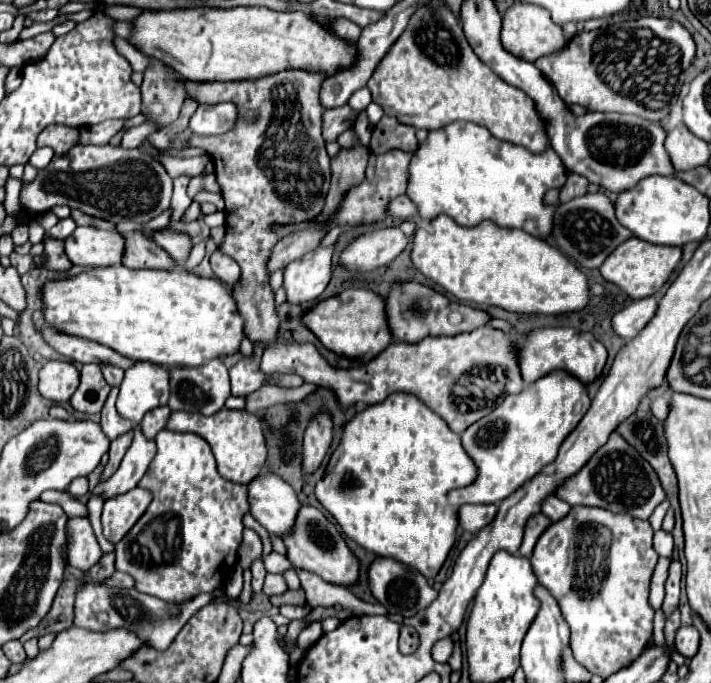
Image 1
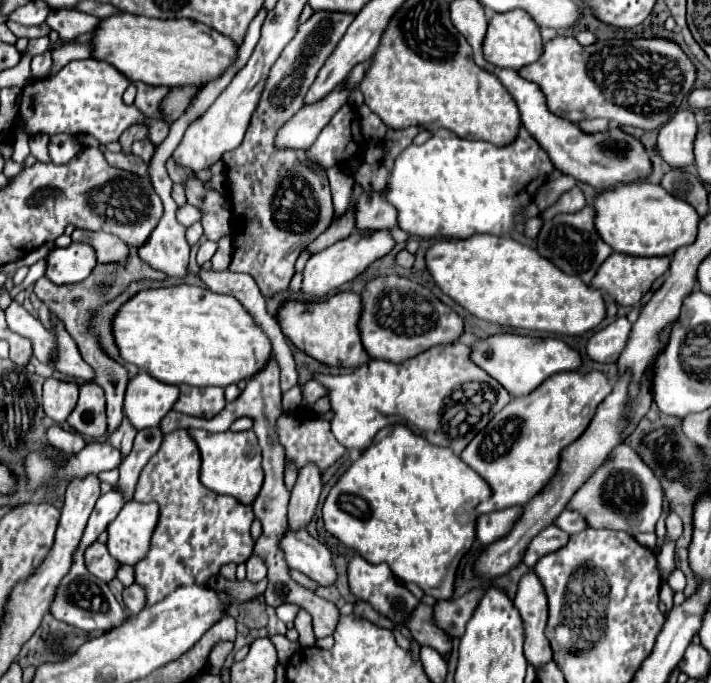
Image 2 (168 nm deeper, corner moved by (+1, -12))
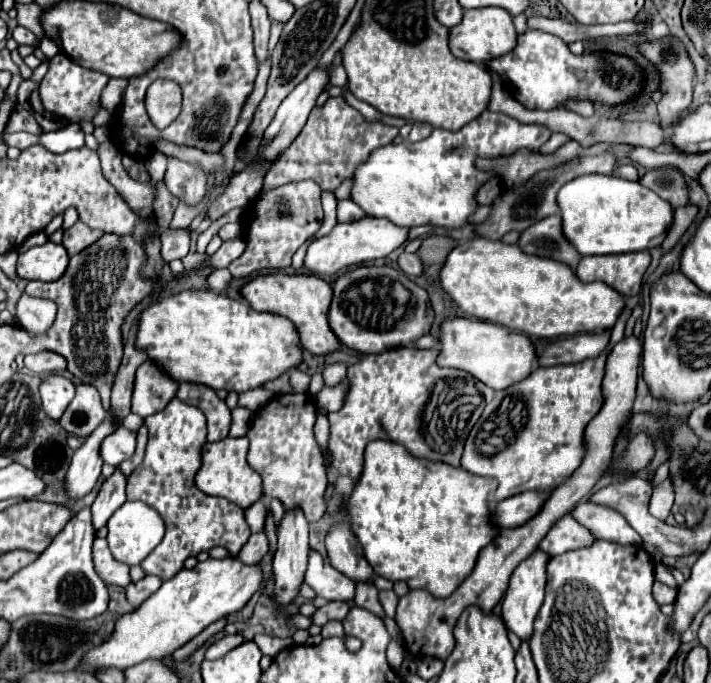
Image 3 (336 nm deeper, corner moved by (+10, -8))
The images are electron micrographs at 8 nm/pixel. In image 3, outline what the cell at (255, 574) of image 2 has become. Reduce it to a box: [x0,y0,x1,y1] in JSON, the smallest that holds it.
[239,532,269,564]

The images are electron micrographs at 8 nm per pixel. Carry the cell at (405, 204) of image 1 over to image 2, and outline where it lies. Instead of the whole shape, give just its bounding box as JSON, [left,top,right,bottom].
[356,192,398,228]

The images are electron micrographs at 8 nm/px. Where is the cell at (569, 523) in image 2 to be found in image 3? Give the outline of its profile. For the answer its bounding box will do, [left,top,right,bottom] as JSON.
[573,504,641,544]

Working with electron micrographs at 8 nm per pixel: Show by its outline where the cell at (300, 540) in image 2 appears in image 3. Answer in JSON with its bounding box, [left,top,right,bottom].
[305,552,355,600]

